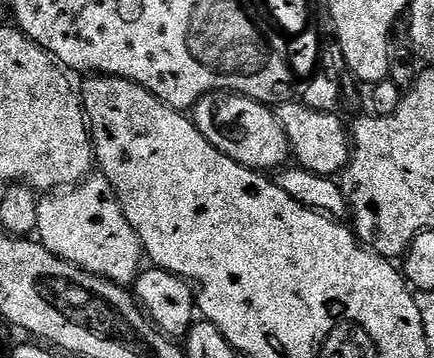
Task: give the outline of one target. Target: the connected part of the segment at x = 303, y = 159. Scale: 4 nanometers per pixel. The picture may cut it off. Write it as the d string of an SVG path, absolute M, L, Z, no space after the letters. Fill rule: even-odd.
M304 100L280 103L275 113L289 141L292 161L300 169L315 172L315 176L336 179L345 169L351 153L351 138L347 133L347 122L345 126L344 120L341 119L342 115L316 110Z

